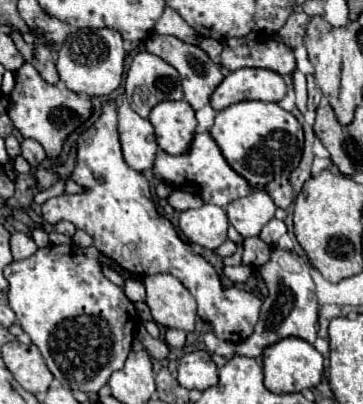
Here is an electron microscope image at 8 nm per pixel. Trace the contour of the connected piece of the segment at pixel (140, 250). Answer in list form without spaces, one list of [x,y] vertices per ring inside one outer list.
[[[106,103],[102,107],[100,119],[78,139],[78,157],[76,157],[76,167],[72,171],[72,179],[84,187],[84,193],[66,197],[68,201],[64,201],[66,205],[62,205],[62,207],[54,207],[54,199],[48,199],[42,205],[42,217],[48,223],[58,223],[58,221],[74,223],[76,229],[86,231],[94,239],[94,247],[98,251],[102,251],[104,255],[114,259],[122,269],[126,269],[130,273],[136,273],[136,275],[168,273],[168,275],[176,277],[178,281],[182,281],[182,285],[190,291],[190,295],[198,303],[198,315],[212,325],[212,331],[218,339],[224,339],[230,343],[240,343],[246,337],[250,337],[250,333],[258,321],[262,301],[256,295],[246,293],[242,289],[222,287],[216,269],[202,255],[194,253],[192,245],[180,239],[174,225],[164,215],[158,213],[156,203],[154,203],[152,193],[150,193],[148,179],[140,171],[128,167],[124,157],[122,157],[118,129],[116,129],[116,105],[114,103]]]

